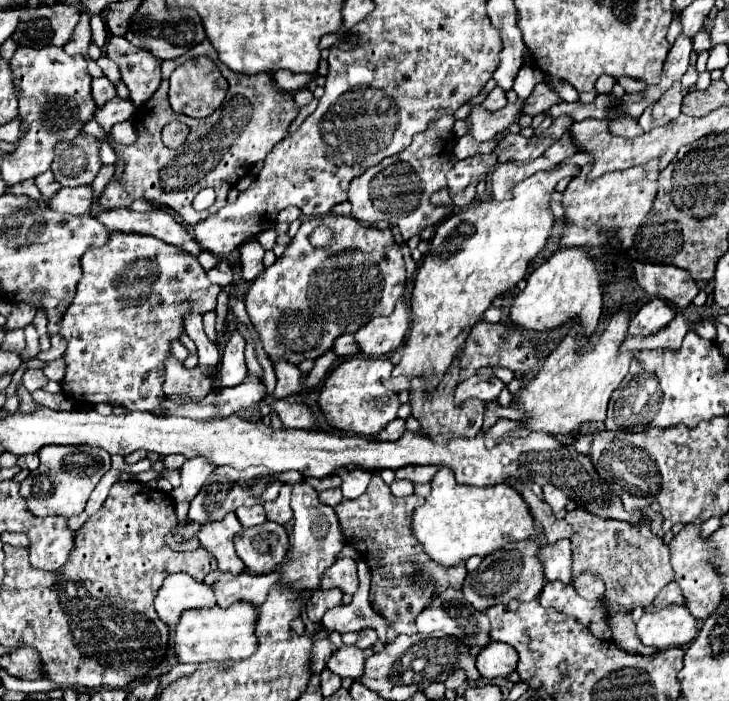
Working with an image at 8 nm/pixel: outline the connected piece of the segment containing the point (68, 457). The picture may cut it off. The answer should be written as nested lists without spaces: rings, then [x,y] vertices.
[[[42,447],[40,467],[32,471],[20,485],[20,495],[28,501],[28,509],[34,515],[62,515],[72,517],[84,511],[86,501],[100,481],[100,477],[110,469],[110,455],[100,447]]]

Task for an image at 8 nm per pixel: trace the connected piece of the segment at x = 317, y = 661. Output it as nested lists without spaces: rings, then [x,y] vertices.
[[[330,637],[316,639],[316,643],[314,643],[314,655],[312,655],[312,673],[320,673],[326,667],[326,663],[328,663],[328,659],[330,659],[332,653],[334,653],[334,649],[332,649]]]

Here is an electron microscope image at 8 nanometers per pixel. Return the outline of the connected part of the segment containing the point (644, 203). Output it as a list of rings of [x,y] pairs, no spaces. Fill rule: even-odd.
[[[648,161],[640,167],[630,167],[626,171],[608,173],[608,175],[602,175],[600,179],[594,179],[594,181],[588,179],[590,169],[592,169],[590,165],[584,165],[580,175],[574,177],[568,183],[566,191],[562,193],[564,195],[562,203],[566,207],[566,219],[568,219],[568,223],[580,225],[580,227],[598,225],[598,227],[604,227],[604,229],[616,229],[618,239],[622,241],[622,247],[626,249],[626,247],[632,245],[636,231],[640,229],[642,221],[650,213],[652,203],[656,199],[660,163]]]

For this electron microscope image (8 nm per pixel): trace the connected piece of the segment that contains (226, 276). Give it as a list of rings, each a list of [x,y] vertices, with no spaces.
[[[220,261],[214,269],[206,271],[206,275],[208,275],[208,279],[210,279],[212,283],[216,283],[216,285],[220,285],[220,287],[232,283],[232,271],[230,271],[230,267],[228,267],[226,261]]]

